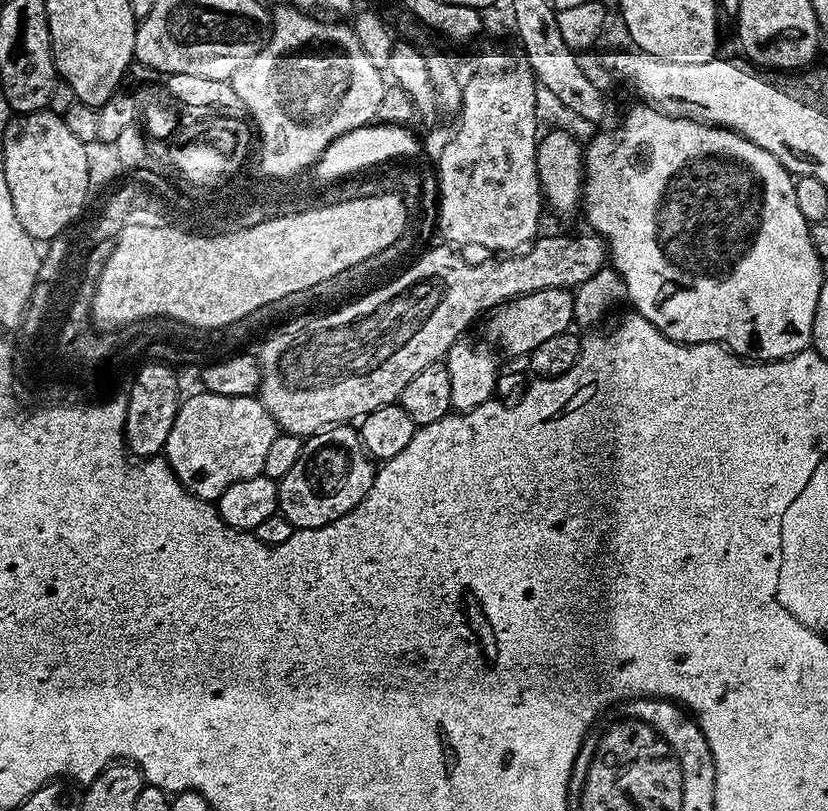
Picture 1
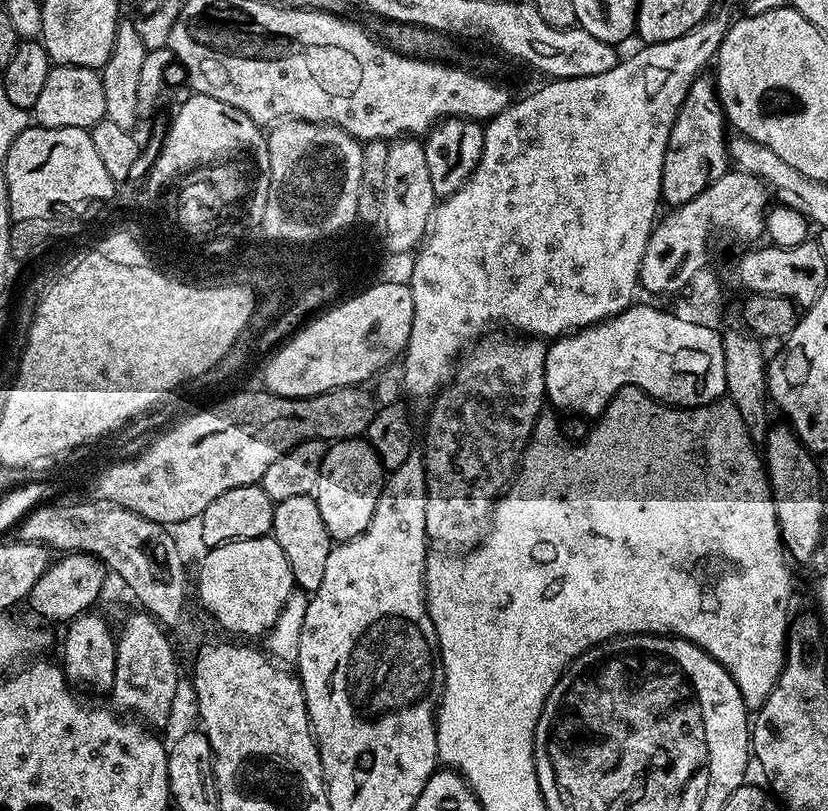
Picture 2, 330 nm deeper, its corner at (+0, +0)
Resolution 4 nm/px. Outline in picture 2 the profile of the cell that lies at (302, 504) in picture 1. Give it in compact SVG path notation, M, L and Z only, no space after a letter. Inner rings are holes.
M315 495L286 498L274 507L274 522L270 535L282 546L286 554L290 570L293 571L293 582L299 591L311 594L322 586L322 577L326 575L326 558L330 558L330 550L334 543L322 522L322 514L318 514L318 502Z

